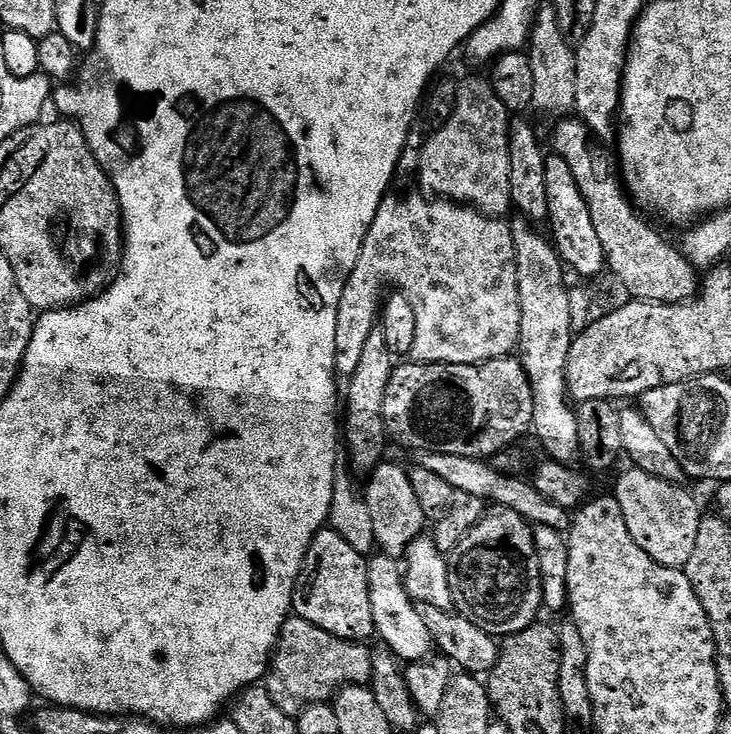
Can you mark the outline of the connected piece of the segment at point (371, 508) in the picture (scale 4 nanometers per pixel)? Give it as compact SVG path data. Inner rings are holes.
M382 462L379 467L375 469L367 480L367 484L364 488L364 497L367 502L367 509L370 512L370 522L373 523L375 540L377 547L383 552L383 555L389 556L392 559L401 559L410 542L416 539L417 536L423 533L424 520L427 520L428 516L421 508L421 503L418 502L418 496L413 490L413 486L410 483L407 469L405 467L400 468L396 464L388 464L389 462Z

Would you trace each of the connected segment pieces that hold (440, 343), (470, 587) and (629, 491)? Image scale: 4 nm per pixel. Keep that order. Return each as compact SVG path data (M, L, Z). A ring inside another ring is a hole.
M389 194L385 196L384 201L381 202L379 210L376 211L376 217L374 222L368 228L368 234L364 237L364 245L360 251L360 255L364 257L364 264L360 265L360 272L354 272L356 276L351 273L348 278L352 281L352 288L344 288L344 293L340 299L340 305L338 306L338 326L336 330L336 371L341 377L347 378L354 374L355 367L358 366L358 357L362 354L362 346L366 344L366 338L377 327L378 317L382 312L382 295L380 291L383 290L387 284L393 284L393 289L403 292L406 298L410 298L410 302L414 306L414 318L416 319L416 332L412 335L412 347L410 349L410 356L417 364L484 364L487 360L497 360L500 356L507 356L517 351L520 343L520 291L518 290L518 266L516 265L516 255L514 254L514 238L512 237L511 223L505 222L503 219L488 216L486 213L480 212L474 207L469 207L466 204L455 203L445 198L429 198L427 195L419 194L420 196L395 196L395 194Z
M493 507L466 535L456 541L454 547L447 553L447 557L448 573L450 574L450 594L452 595L455 611L465 616L470 622L474 622L474 626L479 626L482 630L486 630L491 636L507 638L537 623L539 616L536 615L542 612L543 586L541 584L539 558L536 556L535 538L533 536L533 529L530 527L528 521L522 519L518 514L514 514L514 510Z
M635 466L629 469L617 478L614 495L620 503L630 538L634 538L634 542L638 542L638 546L654 558L654 562L667 568L683 569L694 552L694 542L698 542L702 523L695 498L687 492L687 487L654 478L654 474L646 474L646 470Z

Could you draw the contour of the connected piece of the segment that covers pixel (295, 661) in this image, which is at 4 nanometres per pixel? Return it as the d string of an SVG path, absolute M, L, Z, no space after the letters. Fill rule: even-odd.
M291 615L280 628L280 637L265 673L264 687L282 712L295 717L304 705L331 701L337 690L348 684L367 685L372 677L373 653L367 648L357 641L339 639L301 616Z

